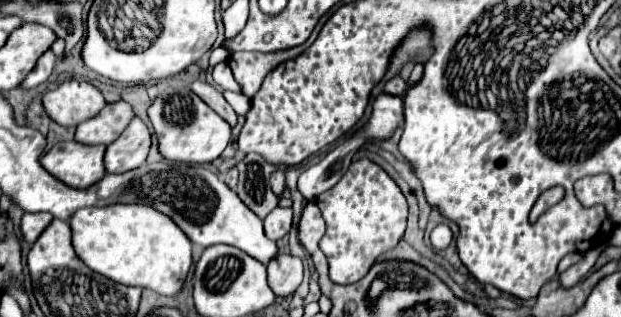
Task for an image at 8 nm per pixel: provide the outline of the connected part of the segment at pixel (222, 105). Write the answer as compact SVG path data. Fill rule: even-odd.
M194 81L192 85L190 85L190 89L208 105L208 107L212 107L222 119L226 119L232 127L236 125L236 113L234 113L234 109L226 103L226 99L222 97L222 93L218 91L218 89L214 89L210 83L206 83L206 81Z

